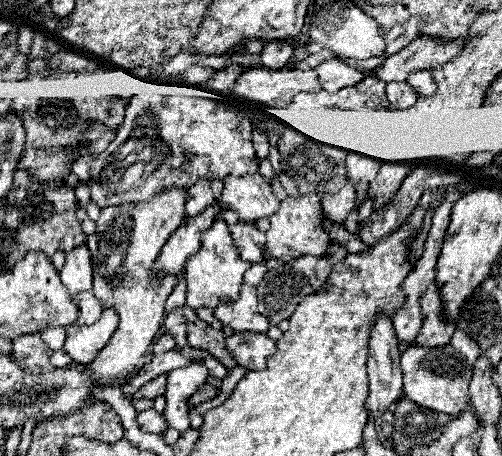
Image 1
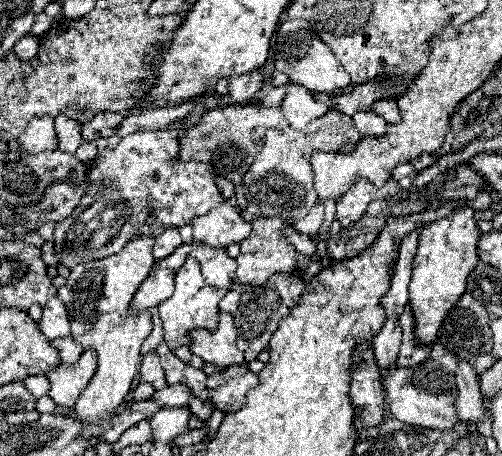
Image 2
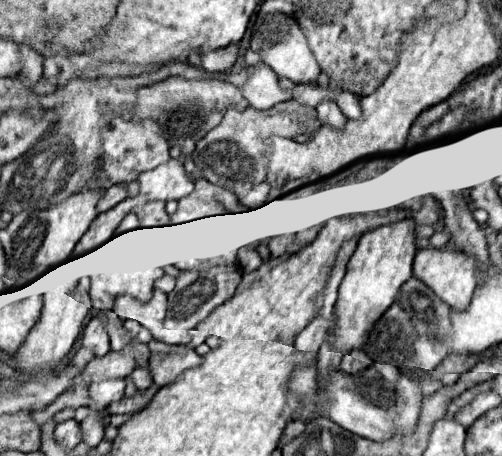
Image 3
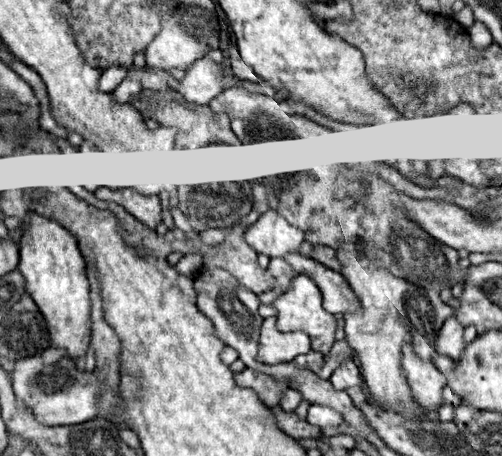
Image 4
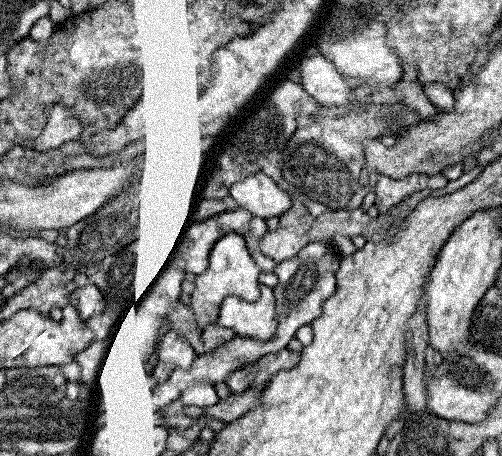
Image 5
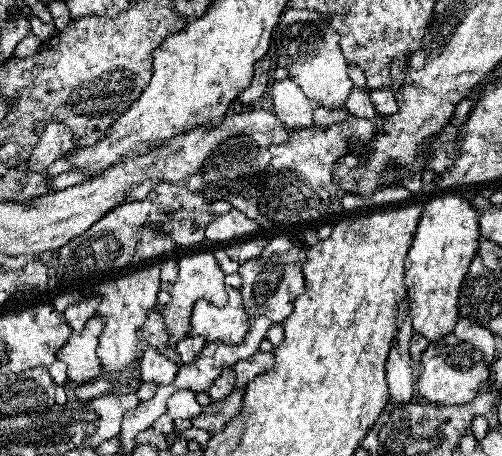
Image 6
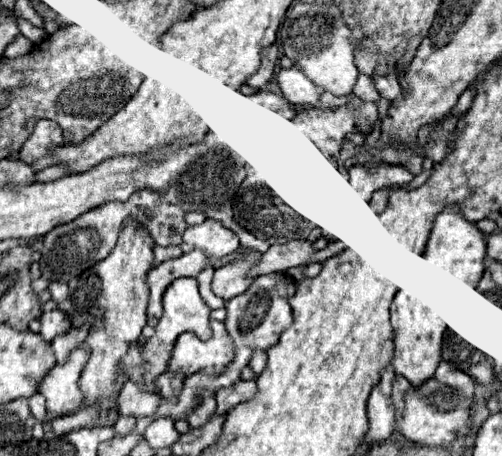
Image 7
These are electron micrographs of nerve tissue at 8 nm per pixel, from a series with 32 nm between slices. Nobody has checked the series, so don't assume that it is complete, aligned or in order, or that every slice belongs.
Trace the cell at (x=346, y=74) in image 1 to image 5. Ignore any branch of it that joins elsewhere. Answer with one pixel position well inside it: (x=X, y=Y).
(x=323, y=84)

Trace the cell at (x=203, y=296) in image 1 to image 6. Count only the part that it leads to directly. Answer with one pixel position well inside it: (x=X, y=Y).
(x=200, y=277)

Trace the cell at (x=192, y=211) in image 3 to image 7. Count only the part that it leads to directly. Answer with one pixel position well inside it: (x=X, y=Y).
(x=230, y=282)

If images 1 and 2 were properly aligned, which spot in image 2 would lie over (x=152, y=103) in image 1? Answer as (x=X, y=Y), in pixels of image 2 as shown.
(x=112, y=161)

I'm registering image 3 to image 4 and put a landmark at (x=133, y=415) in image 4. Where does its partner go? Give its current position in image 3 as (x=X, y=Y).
(x=294, y=408)

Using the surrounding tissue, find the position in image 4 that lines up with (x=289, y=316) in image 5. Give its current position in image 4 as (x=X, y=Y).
(x=245, y=340)

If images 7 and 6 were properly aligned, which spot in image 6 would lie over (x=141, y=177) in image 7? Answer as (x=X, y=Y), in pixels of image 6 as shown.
(x=159, y=172)

